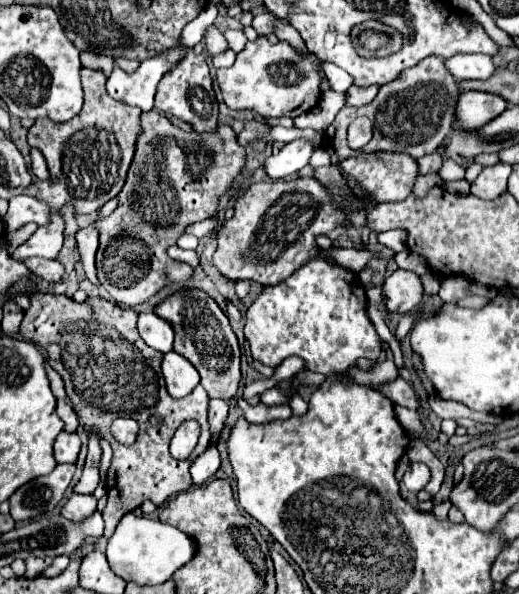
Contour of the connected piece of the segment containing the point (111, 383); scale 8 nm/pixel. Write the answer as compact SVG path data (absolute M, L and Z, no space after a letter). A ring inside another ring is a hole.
M34 290L30 294L30 306L24 312L24 320L20 324L22 336L46 352L50 366L62 376L66 394L72 400L78 418L84 422L86 434L90 434L90 430L98 430L98 434L102 434L102 438L108 440L114 450L106 476L108 504L102 512L106 522L106 538L114 534L120 518L140 508L142 502L152 500L156 506L162 506L168 498L186 492L192 486L192 462L210 446L206 390L196 386L190 396L180 400L172 398L166 392L160 372L162 354L144 344L138 334L136 320L136 310L120 308L100 296L86 298L78 304L62 294L42 294ZM116 416L134 418L140 424L140 436L136 444L122 446L110 436L108 428ZM186 420L196 420L202 424L202 434L190 458L180 462L170 456L168 444L176 428Z

